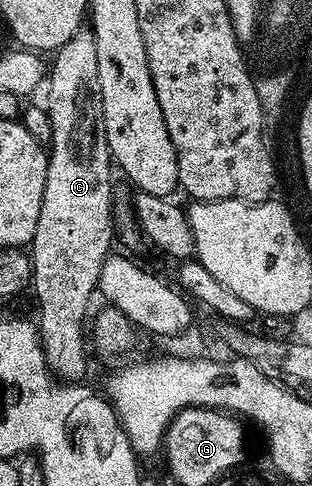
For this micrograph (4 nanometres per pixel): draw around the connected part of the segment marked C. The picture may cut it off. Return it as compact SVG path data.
M84 26L69 38L54 53L53 59L49 64L49 79L46 81L47 101L45 107L48 112L49 120L52 122L52 142L49 147L47 157L47 177L45 178L45 190L41 198L41 210L37 218L37 230L33 234L29 245L29 255L31 258L31 279L33 281L33 292L39 299L39 320L37 319L37 331L43 345L43 353L47 359L47 367L51 369L53 376L64 383L80 383L86 379L87 372L87 352L83 349L83 334L85 338L85 328L83 332L83 319L87 316L87 307L91 304L91 295L96 295L99 286L99 275L103 269L103 264L107 261L111 248L111 236L113 240L113 199L111 200L111 172L113 173L113 161L111 152L107 149L107 139L103 129L103 111L101 110L101 94L99 93L99 83L97 82L97 42L93 38L90 27Z

